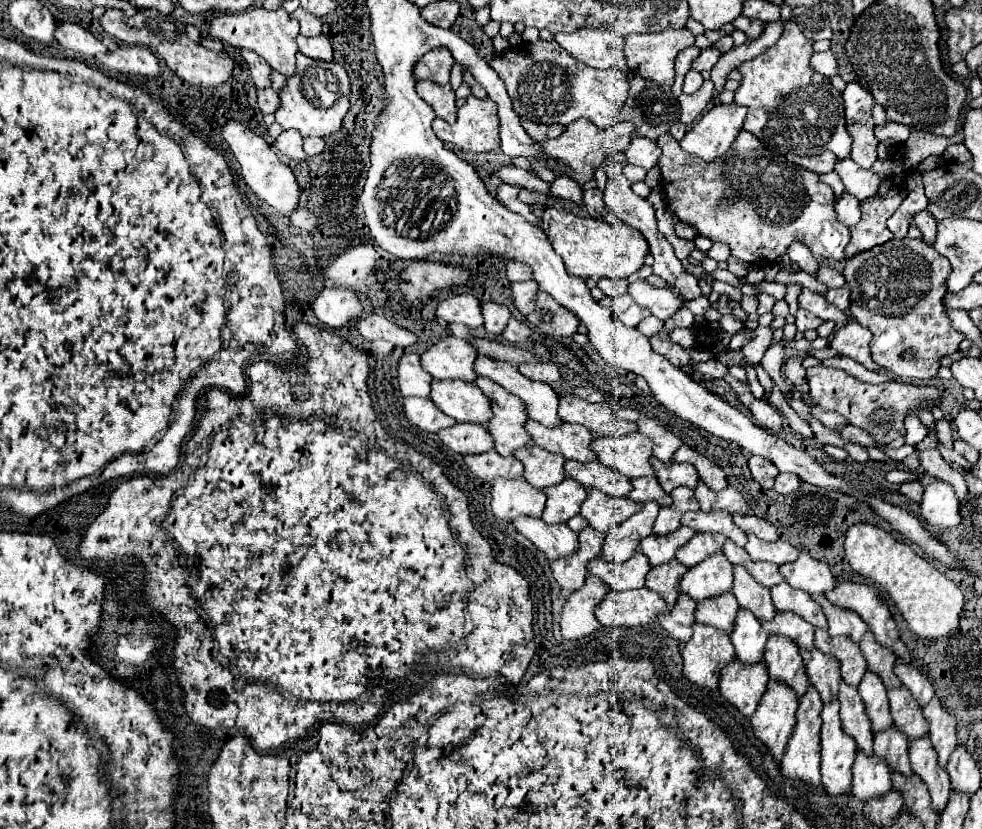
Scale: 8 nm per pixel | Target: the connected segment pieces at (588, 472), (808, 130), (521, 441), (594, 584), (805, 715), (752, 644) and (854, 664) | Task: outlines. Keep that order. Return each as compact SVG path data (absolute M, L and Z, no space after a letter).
M565 460L565 476L577 480L585 488L597 488L605 494L613 496L627 496L631 492L631 482L623 474L619 474L613 468L605 468L601 462L591 460L591 462L573 462Z
M795 22L785 24L783 36L761 56L741 64L737 70L741 72L741 86L735 92L735 104L747 108L747 118L743 124L743 130L755 134L761 144L777 154L797 154L797 156L817 156L825 150L833 152L839 160L849 158L851 154L851 142L845 128L845 114L843 114L843 100L841 92L835 90L827 76L821 76L809 68L809 60L813 56L811 48L813 40L807 40L799 26Z
M477 378L475 384L491 400L493 418L487 422L487 430L495 440L495 450L501 456L509 456L517 448L527 446L531 440L529 434L525 434L525 420L529 418L521 412L521 400L491 380Z
M587 576L583 588L575 590L561 612L561 634L567 640L579 640L599 630L601 624L595 618L597 604L607 596L607 586L597 576Z
M809 682L805 694L799 698L799 708L797 708L797 724L789 736L789 744L785 746L785 754L781 760L781 772L787 778L793 780L809 780L811 784L821 784L821 774L819 774L819 758L821 758L821 748L819 748L819 730L821 730L821 696L817 688Z
M739 608L737 618L733 622L731 642L735 646L735 654L743 662L757 662L763 660L763 650L769 634L761 628L759 620L753 616L753 612Z
M815 628L815 646L839 658L841 676L847 684L857 686L861 682L861 676L867 670L867 662L859 650L859 644L847 636L829 636L825 628Z

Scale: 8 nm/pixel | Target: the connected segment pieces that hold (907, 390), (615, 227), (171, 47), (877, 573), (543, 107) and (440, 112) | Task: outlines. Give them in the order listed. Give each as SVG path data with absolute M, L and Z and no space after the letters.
M813 366L807 368L807 384L809 384L809 396L827 410L835 410L843 414L853 426L859 426L867 430L877 444L889 444L899 436L905 436L905 412L909 408L931 408L937 398L939 390L933 386L913 386L913 384L901 384L901 382L885 382L879 386L863 384L851 376L847 376L843 370L837 368L825 368L825 366Z
M545 208L543 232L547 234L555 252L563 258L569 274L579 278L629 278L641 266L649 254L649 244L639 230L627 224L615 224L607 220L595 220L591 216L577 216L557 208Z
M109 8L101 18L99 18L101 26L105 32L109 32L113 38L125 42L125 44L137 44L137 46L145 46L151 52L155 52L157 56L161 56L165 60L165 64L185 82L193 84L193 86L219 86L223 84L231 72L233 72L233 58L225 52L211 52L207 48L203 48L199 42L193 42L187 32L185 26L181 22L167 22L165 16L157 10L145 10L145 8L137 8L135 16L127 18L121 10L113 10Z
M855 524L847 532L845 552L855 572L859 572L863 578L881 584L889 592L905 622L909 624L909 630L917 636L939 638L959 626L961 610L965 604L961 590L929 562L919 558L907 544L897 542L891 534L877 526Z
M537 40L533 44L523 42L519 46L509 48L507 52L503 52L501 56L495 56L493 60L489 60L489 66L497 72L497 76L503 80L505 90L513 102L513 110L521 116L527 118L531 122L541 122L541 124L571 124L579 118L587 118L593 124L597 124L599 128L611 128L613 124L619 122L619 110L623 108L625 100L627 100L627 90L629 90L629 82L625 72L621 72L619 68L609 68L609 70L595 70L589 68L585 64L581 64L579 60L573 60L555 40L547 42L547 40Z
M421 80L415 88L417 88L417 94L435 110L439 118L453 124L457 116L457 108L455 108L455 92L451 90L449 84L439 86L429 80Z

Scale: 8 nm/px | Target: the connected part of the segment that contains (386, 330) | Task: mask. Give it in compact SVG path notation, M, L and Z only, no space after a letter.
M375 312L359 318L357 330L365 340L387 340L399 348L409 348L417 342L417 336L413 332L389 322L387 318L383 318Z

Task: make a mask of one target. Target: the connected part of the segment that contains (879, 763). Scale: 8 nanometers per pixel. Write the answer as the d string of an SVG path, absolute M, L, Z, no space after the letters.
M857 750L853 762L853 796L867 800L869 796L881 796L891 788L891 774L885 760L879 756L867 756Z

